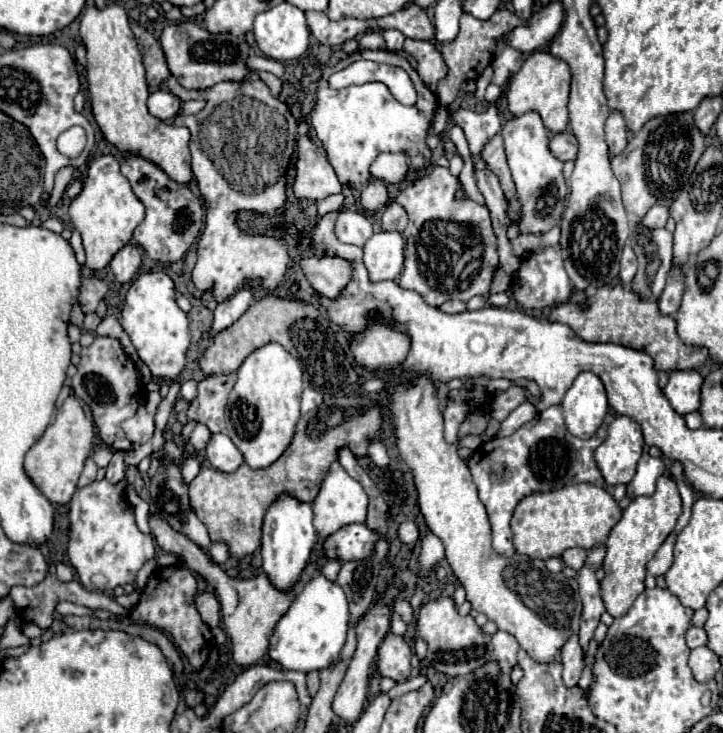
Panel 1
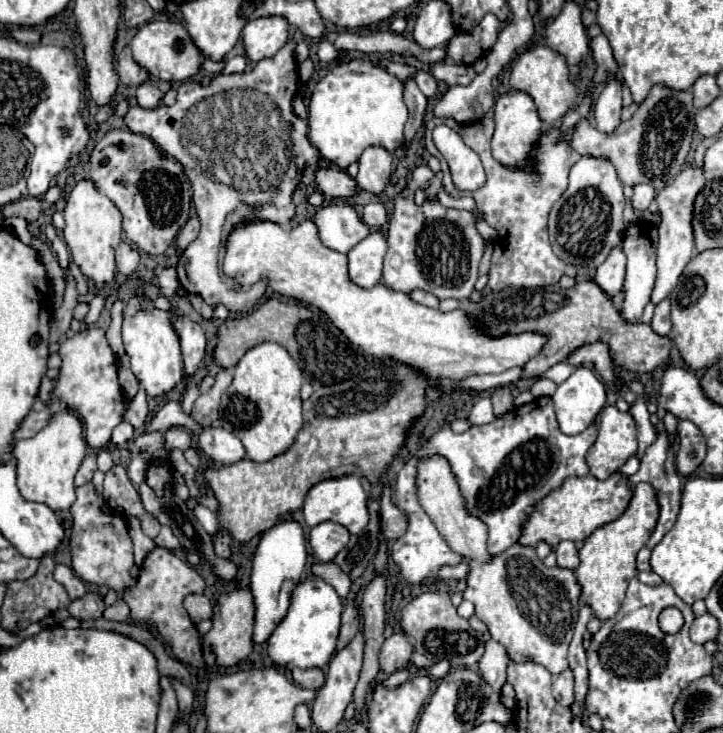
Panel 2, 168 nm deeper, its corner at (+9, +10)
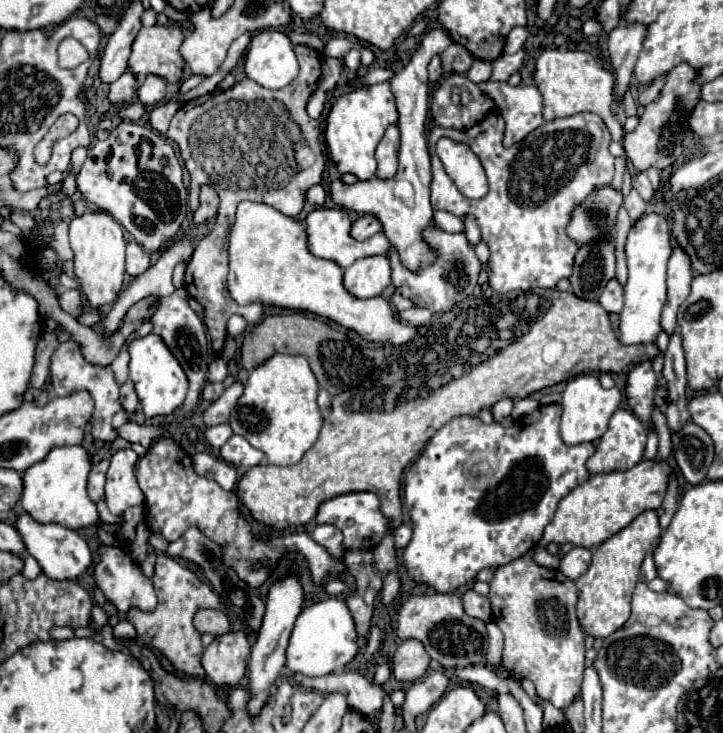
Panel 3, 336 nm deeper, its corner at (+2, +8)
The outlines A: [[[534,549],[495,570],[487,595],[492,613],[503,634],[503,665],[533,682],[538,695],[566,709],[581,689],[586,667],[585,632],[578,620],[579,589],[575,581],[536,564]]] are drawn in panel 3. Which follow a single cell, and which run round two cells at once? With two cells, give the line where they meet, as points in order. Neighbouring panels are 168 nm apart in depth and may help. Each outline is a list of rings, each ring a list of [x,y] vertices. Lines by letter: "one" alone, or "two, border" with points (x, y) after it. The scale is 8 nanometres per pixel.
A: one

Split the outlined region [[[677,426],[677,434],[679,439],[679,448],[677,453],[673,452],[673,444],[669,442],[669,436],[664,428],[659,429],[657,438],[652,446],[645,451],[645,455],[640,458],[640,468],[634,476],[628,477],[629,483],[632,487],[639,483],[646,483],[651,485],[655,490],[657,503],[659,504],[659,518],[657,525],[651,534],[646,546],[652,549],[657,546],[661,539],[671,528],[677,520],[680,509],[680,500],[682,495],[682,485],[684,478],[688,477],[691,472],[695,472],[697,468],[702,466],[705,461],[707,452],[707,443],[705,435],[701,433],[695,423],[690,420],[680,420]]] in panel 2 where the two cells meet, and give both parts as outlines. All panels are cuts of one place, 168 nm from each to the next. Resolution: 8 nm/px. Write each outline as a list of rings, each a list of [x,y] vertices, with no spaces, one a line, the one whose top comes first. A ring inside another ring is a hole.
[[[680,420],[677,426],[679,448],[675,457],[675,469],[680,477],[686,478],[702,466],[707,452],[705,435],[690,420]]]
[[[664,428],[659,429],[655,442],[653,442],[652,446],[649,446],[645,451],[645,455],[640,458],[640,468],[638,472],[635,473],[634,476],[628,477],[628,479],[632,487],[635,487],[635,485],[639,483],[646,483],[651,485],[653,490],[655,490],[660,513],[653,534],[651,534],[646,544],[648,549],[652,549],[661,542],[663,536],[673,528],[674,522],[677,520],[680,509],[682,485],[684,482],[684,478],[680,477],[677,469],[675,469],[673,444],[669,442],[669,436],[667,436],[667,432]]]

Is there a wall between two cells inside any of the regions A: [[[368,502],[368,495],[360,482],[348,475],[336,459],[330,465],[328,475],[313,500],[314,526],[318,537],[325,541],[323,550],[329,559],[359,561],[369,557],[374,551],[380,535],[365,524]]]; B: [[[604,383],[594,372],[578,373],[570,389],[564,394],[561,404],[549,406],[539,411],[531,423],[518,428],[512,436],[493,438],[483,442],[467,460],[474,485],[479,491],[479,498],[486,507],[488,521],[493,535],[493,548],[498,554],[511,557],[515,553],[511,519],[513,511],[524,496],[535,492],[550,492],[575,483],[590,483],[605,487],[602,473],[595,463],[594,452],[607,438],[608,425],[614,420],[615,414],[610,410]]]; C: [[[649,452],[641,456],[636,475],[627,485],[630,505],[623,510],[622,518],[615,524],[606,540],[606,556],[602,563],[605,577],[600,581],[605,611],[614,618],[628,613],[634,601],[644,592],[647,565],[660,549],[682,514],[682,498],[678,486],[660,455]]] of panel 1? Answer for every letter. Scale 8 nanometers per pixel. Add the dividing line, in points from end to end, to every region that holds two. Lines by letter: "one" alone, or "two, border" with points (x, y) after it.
A: two, border (364, 523), (348, 523), (334, 531), (324, 540)
B: two, border (561, 404), (565, 427), (582, 438), (592, 435), (611, 411)
C: two, border (667, 472), (663, 472), (656, 479), (655, 488), (651, 495), (639, 495), (631, 499)

